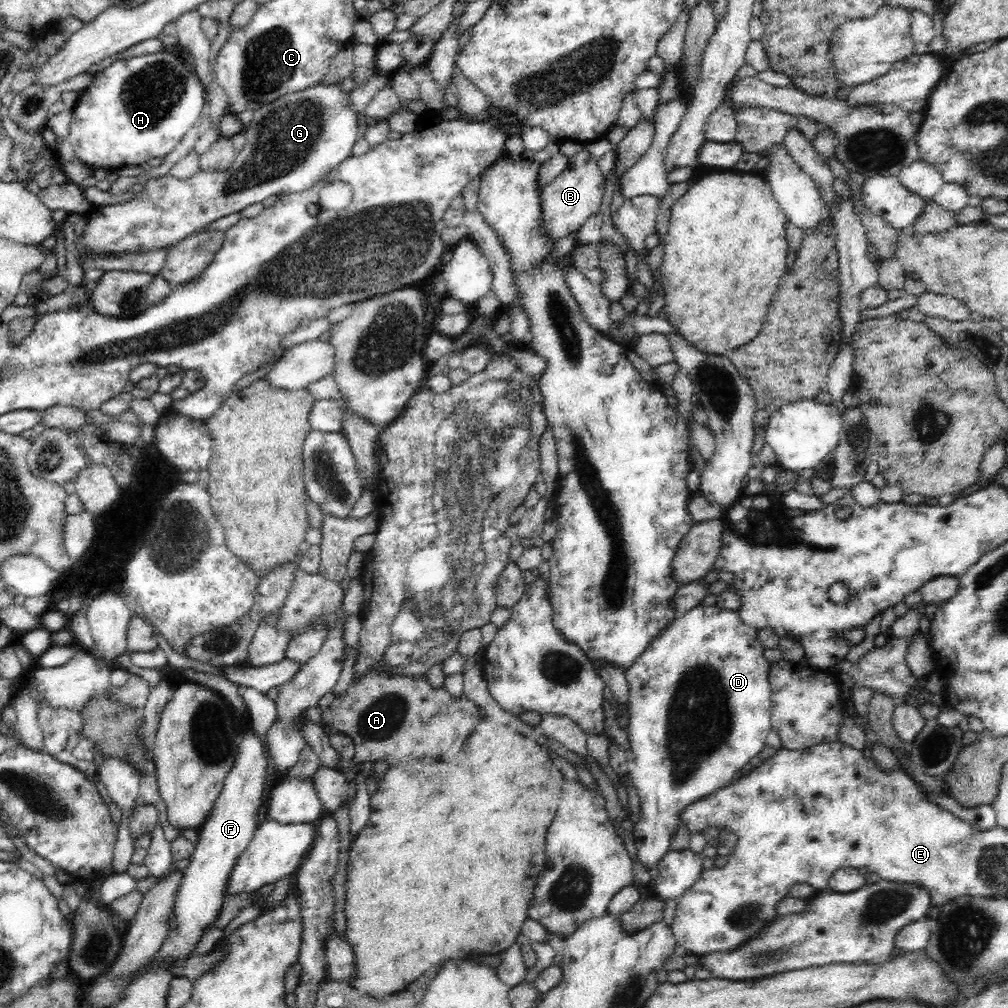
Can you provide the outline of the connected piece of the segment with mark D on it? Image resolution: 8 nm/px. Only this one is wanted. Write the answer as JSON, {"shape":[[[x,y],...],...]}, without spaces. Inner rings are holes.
{"shape":[[[696,606],[684,616],[672,620],[664,632],[650,644],[644,652],[634,660],[630,668],[626,668],[625,675],[629,684],[628,706],[629,725],[626,727],[630,748],[634,753],[634,760],[630,765],[628,774],[635,785],[639,799],[641,801],[641,813],[633,818],[634,829],[630,832],[635,837],[638,848],[637,860],[640,864],[652,868],[660,862],[661,858],[670,852],[672,836],[676,832],[676,827],[680,827],[680,812],[688,808],[690,804],[696,804],[697,800],[716,792],[719,788],[724,788],[733,783],[742,771],[742,768],[752,760],[766,745],[766,735],[771,730],[771,684],[768,678],[770,672],[770,661],[764,656],[764,646],[758,641],[758,629],[752,628],[740,619],[737,612],[719,608],[718,606]]]}

